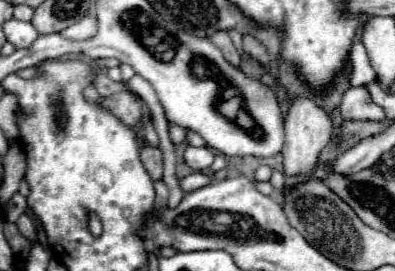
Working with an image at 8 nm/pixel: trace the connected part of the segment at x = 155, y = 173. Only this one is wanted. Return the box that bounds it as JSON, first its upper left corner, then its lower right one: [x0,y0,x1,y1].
[140,146,162,180]

